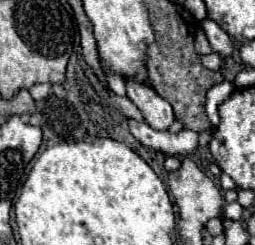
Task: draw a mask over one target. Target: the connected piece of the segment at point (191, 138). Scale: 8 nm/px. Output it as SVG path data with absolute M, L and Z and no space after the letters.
M129 120L127 124L129 124L131 134L143 146L155 148L155 150L159 150L163 154L169 154L169 156L189 156L197 148L199 134L193 132L193 130L181 130L177 134L171 134L167 130L163 130L163 132L153 130L149 124L137 122L137 120Z

